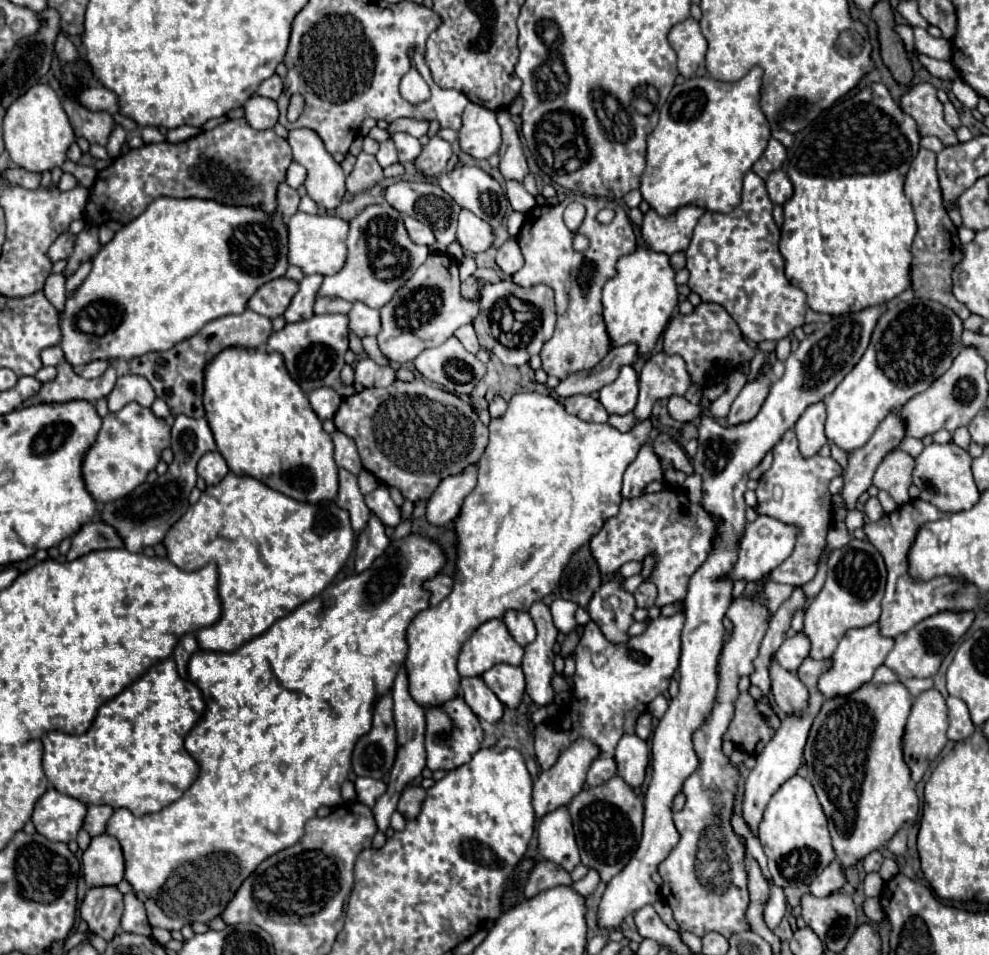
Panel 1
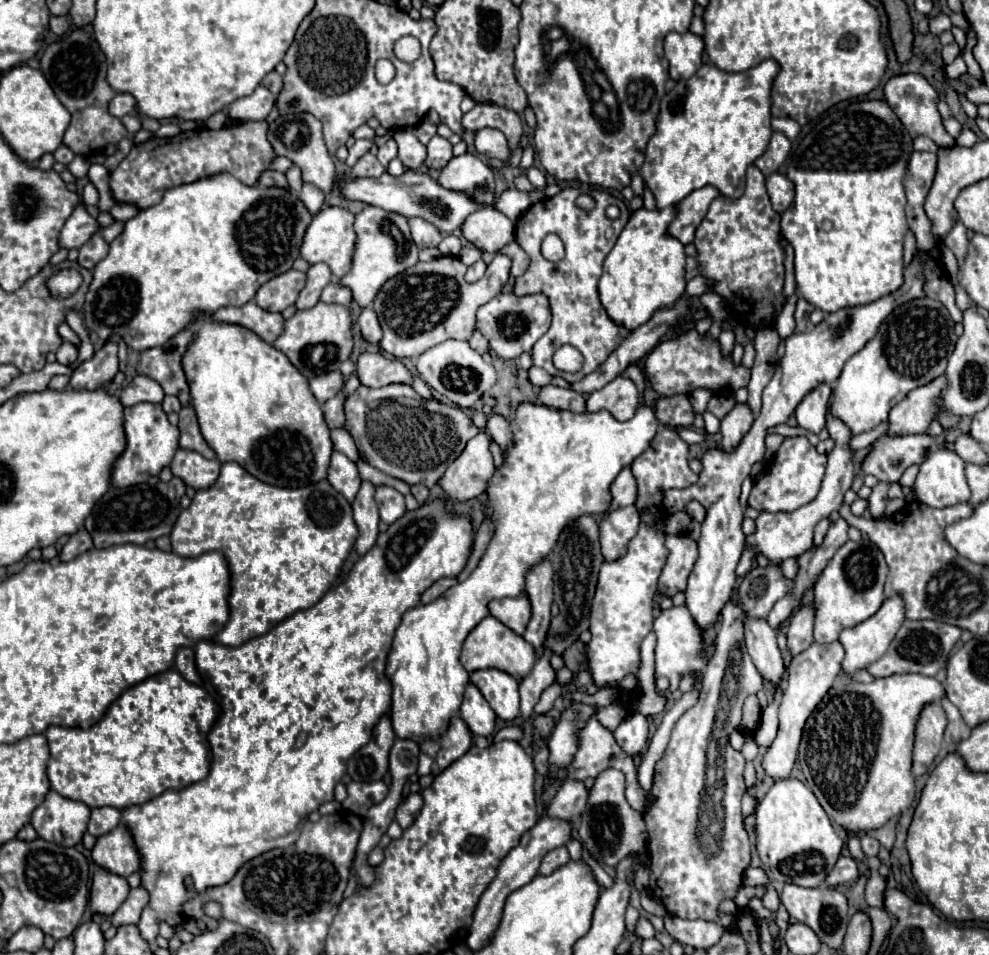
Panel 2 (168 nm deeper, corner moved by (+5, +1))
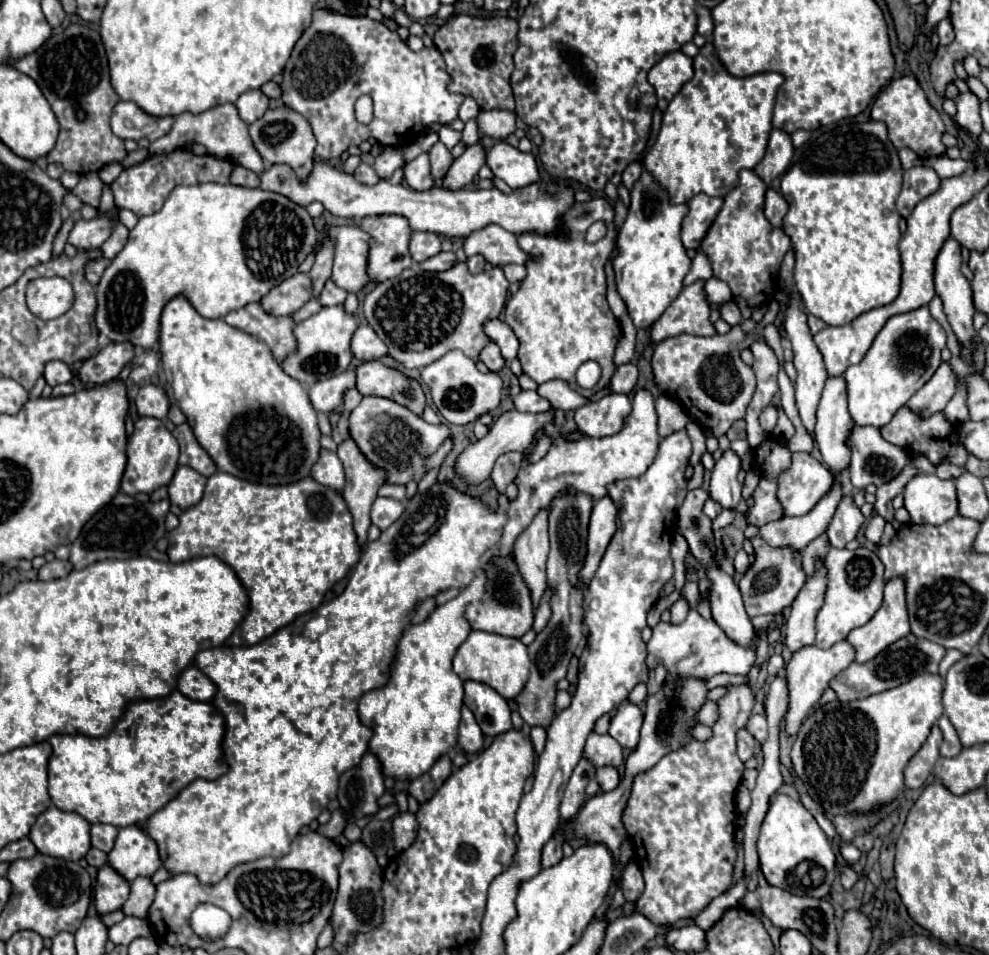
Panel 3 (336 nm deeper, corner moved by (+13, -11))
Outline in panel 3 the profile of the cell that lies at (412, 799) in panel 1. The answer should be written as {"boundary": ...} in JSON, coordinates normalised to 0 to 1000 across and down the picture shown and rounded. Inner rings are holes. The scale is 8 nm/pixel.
{"boundary":[[[411,850],[411,852],[402,852],[398,857],[398,884],[400,884],[400,890],[406,892],[411,890],[419,880],[421,880],[421,871],[423,871],[423,861],[421,861],[421,854]]]}

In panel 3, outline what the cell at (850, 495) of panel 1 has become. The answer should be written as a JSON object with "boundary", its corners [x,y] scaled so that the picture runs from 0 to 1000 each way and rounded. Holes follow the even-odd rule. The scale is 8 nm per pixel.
{"boundary":[[[952,379],[944,394],[918,419],[918,427],[926,427],[930,436],[942,436],[942,431],[952,431],[959,419],[967,410],[967,394],[959,379]]]}

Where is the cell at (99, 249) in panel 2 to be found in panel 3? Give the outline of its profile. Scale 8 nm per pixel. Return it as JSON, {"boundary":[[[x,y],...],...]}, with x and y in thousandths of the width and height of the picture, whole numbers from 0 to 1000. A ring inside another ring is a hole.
{"boundary":[[[99,270],[99,272],[93,272],[91,276],[87,276],[87,293],[97,299],[105,287],[105,283],[109,281],[111,272],[109,270]]]}

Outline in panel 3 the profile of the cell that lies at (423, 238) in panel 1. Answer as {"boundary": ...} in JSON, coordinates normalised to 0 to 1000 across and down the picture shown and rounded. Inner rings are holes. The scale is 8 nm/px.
{"boundary":[[[419,243],[415,249],[415,266],[419,274],[429,274],[445,264],[445,249],[439,243]]]}

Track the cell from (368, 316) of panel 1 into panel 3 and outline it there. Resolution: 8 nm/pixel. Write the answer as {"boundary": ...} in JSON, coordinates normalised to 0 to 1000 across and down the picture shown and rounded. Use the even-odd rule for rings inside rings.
{"boundary":[[[366,339],[356,354],[356,371],[364,379],[374,379],[374,377],[390,373],[392,362],[380,352],[380,348],[372,339]]]}

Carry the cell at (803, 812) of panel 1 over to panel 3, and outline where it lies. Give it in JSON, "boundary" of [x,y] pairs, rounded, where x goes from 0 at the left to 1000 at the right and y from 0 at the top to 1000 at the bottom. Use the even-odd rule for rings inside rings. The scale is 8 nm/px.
{"boundary":[[[785,831],[779,838],[779,846],[766,875],[766,896],[772,919],[781,928],[805,934],[805,938],[833,940],[845,919],[845,896],[837,875],[811,840],[801,838],[795,831]]]}

